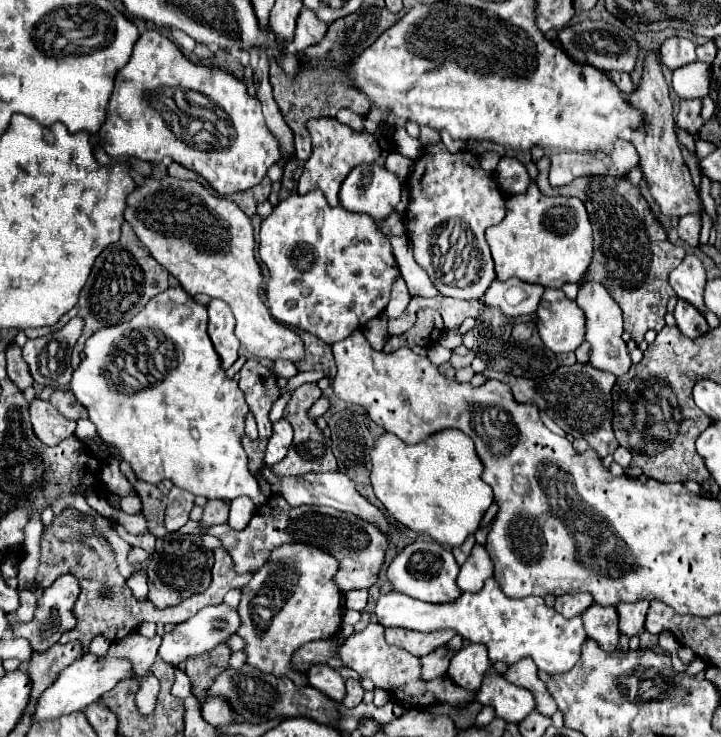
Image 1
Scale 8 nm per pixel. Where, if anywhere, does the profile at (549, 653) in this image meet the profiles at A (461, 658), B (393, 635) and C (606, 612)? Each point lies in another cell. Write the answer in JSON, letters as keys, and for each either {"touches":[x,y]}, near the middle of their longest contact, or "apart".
{"A":{"touches":[486,647]},"B":{"touches":[423,631]},"C":{"touches":[584,626]}}

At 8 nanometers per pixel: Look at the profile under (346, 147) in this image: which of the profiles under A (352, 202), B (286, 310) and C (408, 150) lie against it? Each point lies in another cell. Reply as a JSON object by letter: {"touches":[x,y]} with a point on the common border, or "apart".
{"A":{"touches":[348,174]},"B":{"touches":[323,194]},"C":{"touches":[392,142]}}

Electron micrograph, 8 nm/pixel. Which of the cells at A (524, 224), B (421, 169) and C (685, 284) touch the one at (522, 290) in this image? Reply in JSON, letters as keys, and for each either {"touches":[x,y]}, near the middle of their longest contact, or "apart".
{"A":{"touches":[521,280]},"B":{"touches":[487,288]},"C":"apart"}

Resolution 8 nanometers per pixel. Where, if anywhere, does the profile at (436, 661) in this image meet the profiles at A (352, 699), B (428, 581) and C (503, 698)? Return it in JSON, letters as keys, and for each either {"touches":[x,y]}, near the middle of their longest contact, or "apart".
{"A":"apart","B":"apart","C":"apart"}

